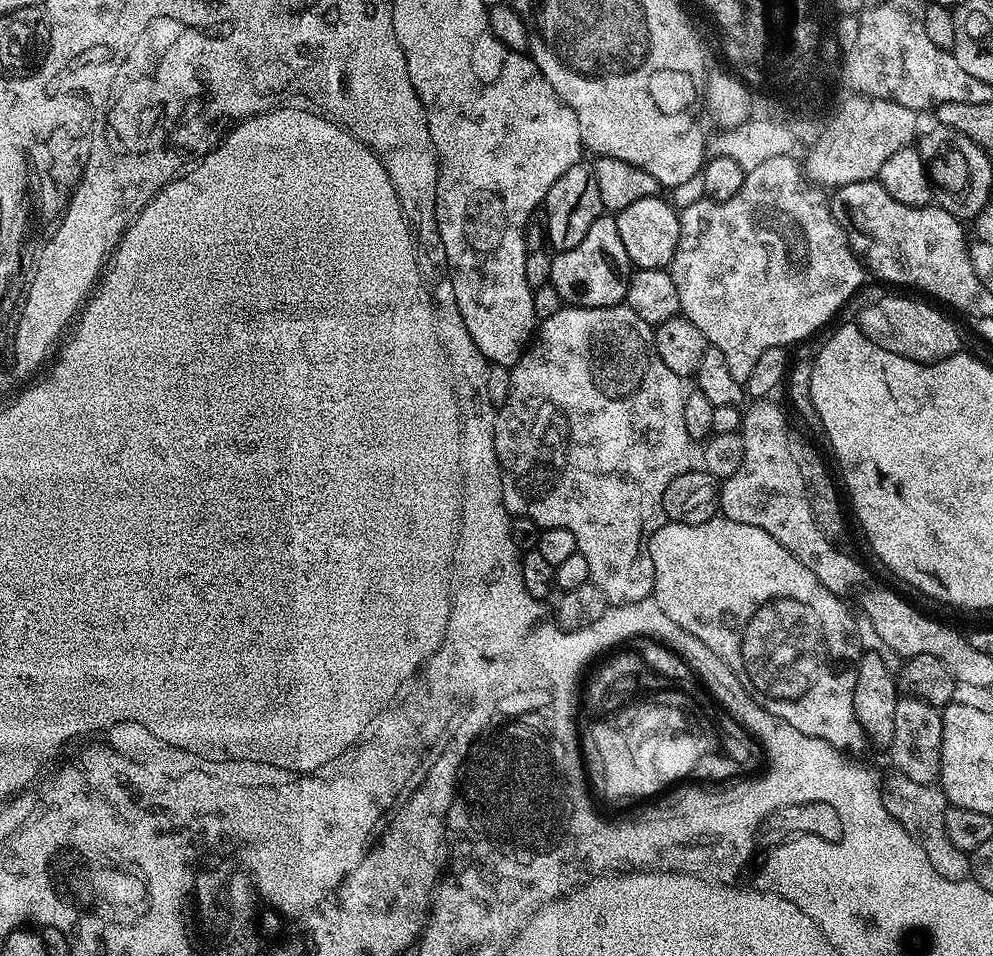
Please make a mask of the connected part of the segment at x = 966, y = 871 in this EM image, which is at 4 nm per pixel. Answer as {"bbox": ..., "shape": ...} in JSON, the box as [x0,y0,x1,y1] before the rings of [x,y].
{"bbox":[883,775,972,879],"shape":[[[898,775],[895,779],[906,788],[894,788],[892,778],[883,781],[884,805],[888,813],[920,843],[922,850],[926,850],[926,858],[930,862],[930,866],[934,866],[934,870],[938,870],[938,874],[942,874],[942,878],[969,879],[972,871],[969,853],[963,852],[958,846],[954,846],[954,842],[950,842],[950,838],[946,834],[944,811],[950,805],[944,793],[940,791],[939,787],[932,784],[918,784],[915,785],[915,788],[908,788],[913,785],[908,776],[904,782]]]}

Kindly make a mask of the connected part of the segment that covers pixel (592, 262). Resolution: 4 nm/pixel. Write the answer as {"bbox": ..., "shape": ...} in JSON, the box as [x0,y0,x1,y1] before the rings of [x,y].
{"bbox":[548,214,629,308],"shape":[[[601,214],[586,230],[586,238],[574,250],[556,252],[548,275],[551,287],[556,289],[565,305],[578,308],[614,308],[625,303],[628,285],[620,277],[616,264],[629,263],[626,246],[618,234],[616,216]]]}

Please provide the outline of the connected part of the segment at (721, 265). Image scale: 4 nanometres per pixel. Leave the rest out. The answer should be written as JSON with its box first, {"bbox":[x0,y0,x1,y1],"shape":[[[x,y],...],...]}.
{"bbox":[670,156,856,382],"shape":[[[790,156],[766,158],[766,162],[745,171],[742,190],[738,190],[738,194],[734,194],[734,198],[726,198],[725,200],[699,198],[700,200],[694,201],[693,204],[686,205],[684,212],[682,208],[679,213],[680,237],[670,265],[670,271],[674,286],[680,295],[683,315],[687,316],[690,322],[694,322],[694,326],[698,326],[698,330],[702,330],[702,334],[715,351],[717,348],[724,355],[725,362],[723,361],[723,363],[726,365],[726,371],[738,382],[746,382],[751,378],[756,365],[771,353],[768,352],[771,348],[780,348],[783,344],[794,343],[793,345],[795,345],[797,342],[807,341],[811,337],[808,336],[811,332],[818,331],[847,302],[848,295],[851,294],[852,287],[856,284],[854,277],[843,276],[839,272],[840,255],[846,252],[846,248],[841,243],[840,227],[836,225],[836,219],[832,217],[829,197],[808,179],[802,171],[801,165],[796,163],[797,161]]]}

